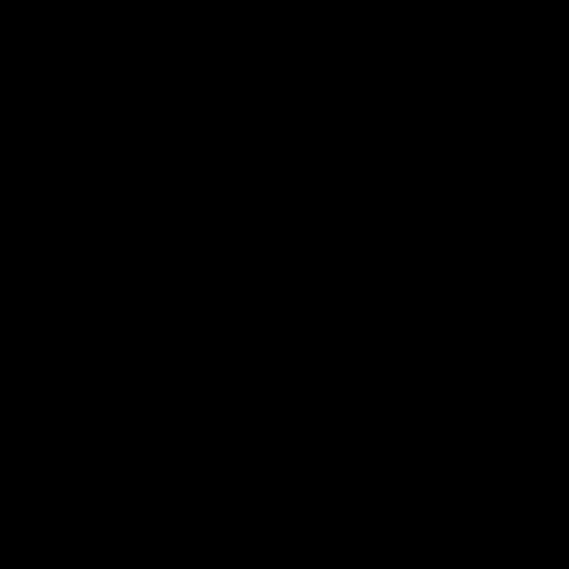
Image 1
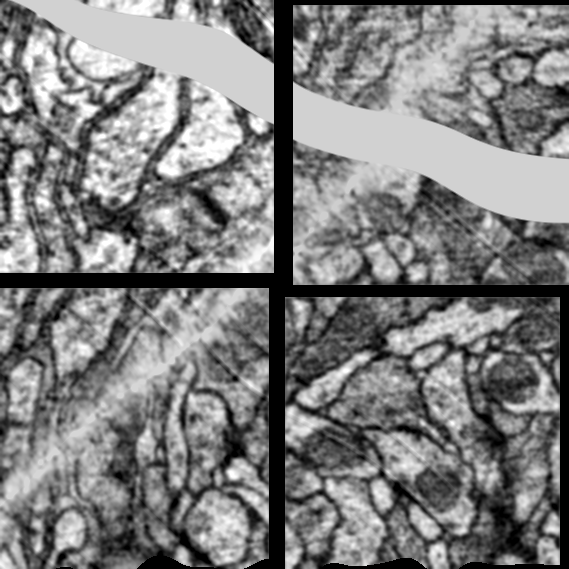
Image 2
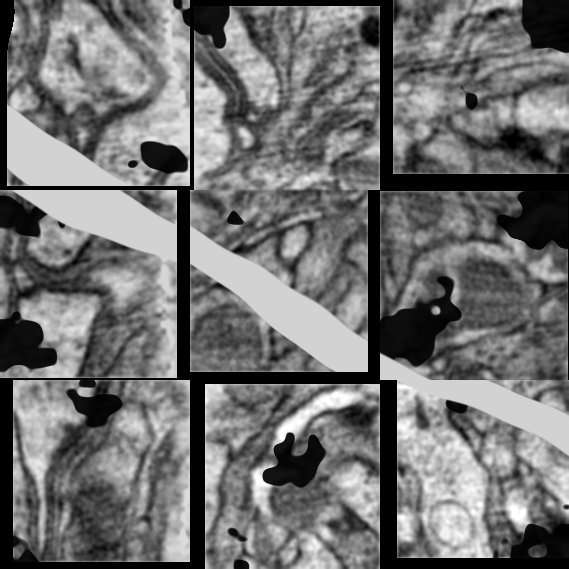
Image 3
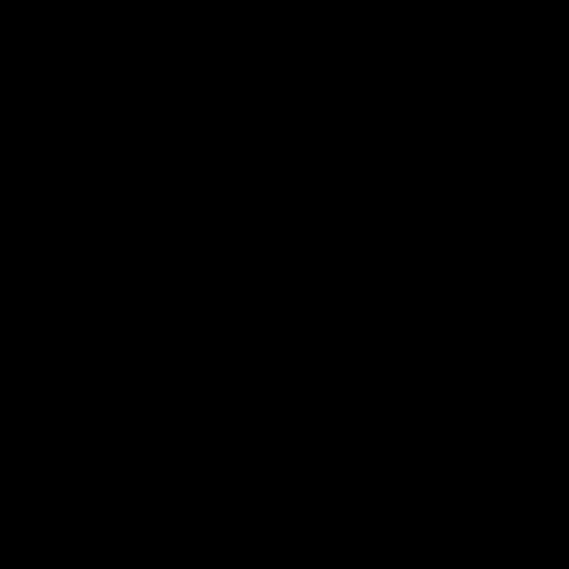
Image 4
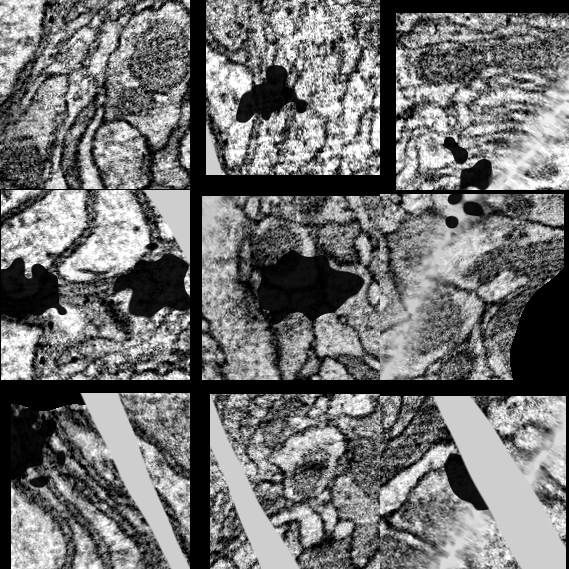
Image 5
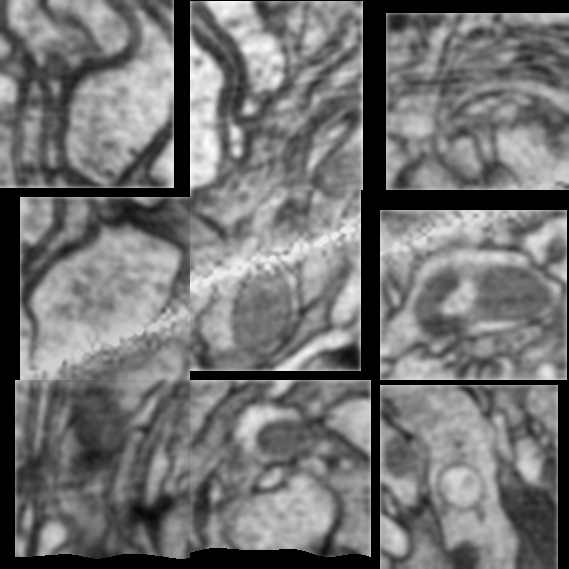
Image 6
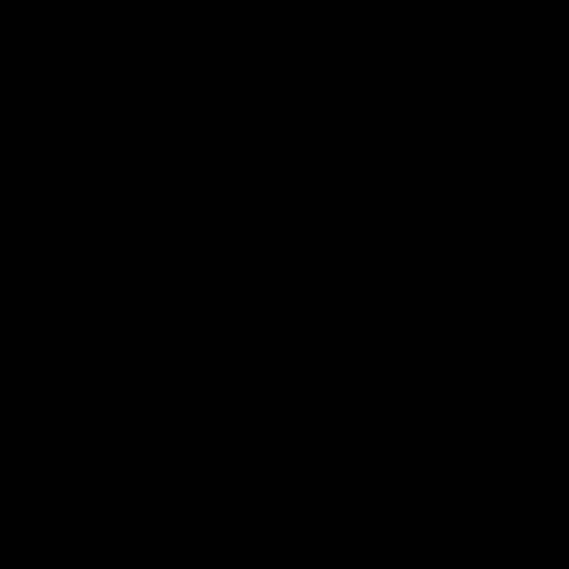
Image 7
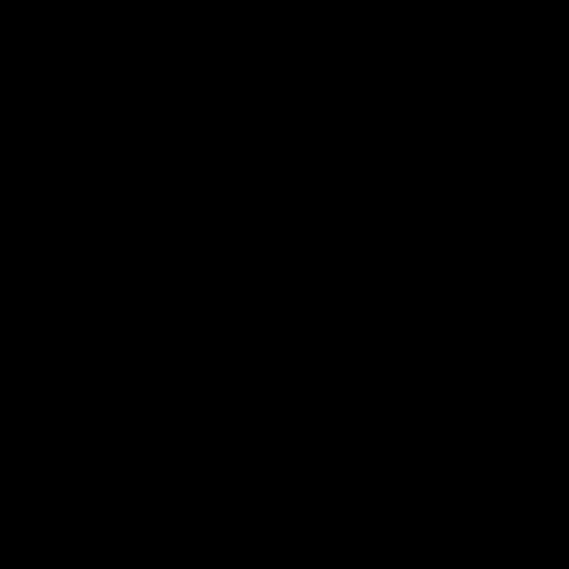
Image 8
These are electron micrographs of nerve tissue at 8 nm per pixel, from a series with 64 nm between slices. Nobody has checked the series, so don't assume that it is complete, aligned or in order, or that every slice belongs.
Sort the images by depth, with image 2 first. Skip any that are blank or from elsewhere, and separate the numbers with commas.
2, 5, 3, 6

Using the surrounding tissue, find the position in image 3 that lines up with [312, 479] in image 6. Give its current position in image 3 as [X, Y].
[320, 544]

